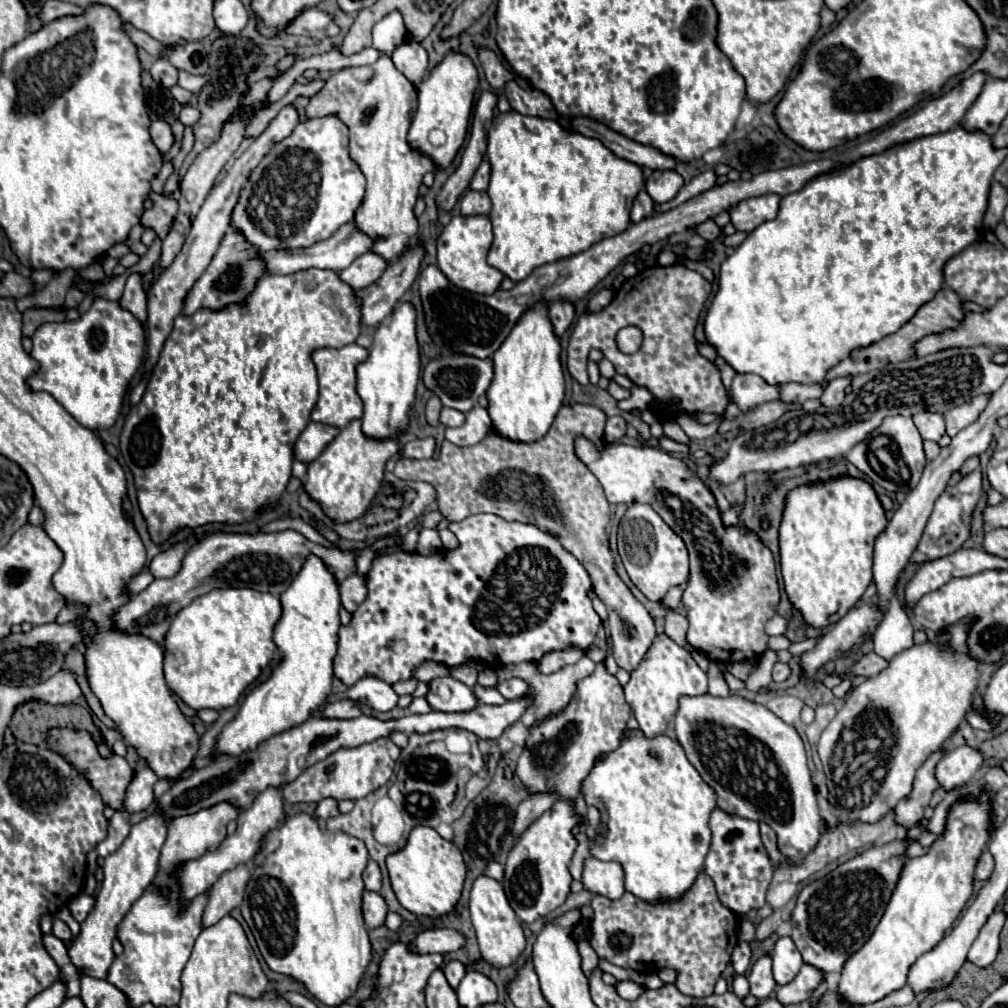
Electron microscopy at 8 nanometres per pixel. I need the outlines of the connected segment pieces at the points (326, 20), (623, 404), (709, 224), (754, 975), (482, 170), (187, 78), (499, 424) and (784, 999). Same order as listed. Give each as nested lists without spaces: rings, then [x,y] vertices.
[[[305,8],[293,18],[293,22],[287,24],[285,32],[309,36],[313,40],[321,40],[321,38],[327,38],[327,36],[337,36],[339,26],[325,12],[321,12],[317,8]]]
[[[633,386],[631,388],[631,396],[627,400],[619,400],[617,406],[619,410],[633,410],[633,408],[641,408],[641,410],[647,410],[651,408],[651,402],[653,402],[653,396],[649,394],[647,388],[641,388],[641,386]]]
[[[707,220],[707,222],[697,224],[697,226],[695,226],[695,232],[697,232],[701,238],[705,238],[707,242],[713,242],[713,240],[717,240],[717,238],[719,238],[721,228],[719,228],[713,220]]]
[[[765,954],[761,956],[755,964],[751,964],[749,968],[749,986],[751,986],[751,994],[757,998],[757,1000],[765,1000],[773,994],[777,982],[773,980],[773,974],[771,974],[771,956]]]
[[[483,160],[481,166],[477,168],[477,172],[475,172],[469,188],[477,190],[477,192],[483,192],[483,190],[487,190],[487,186],[489,186],[489,162]]]
[[[179,72],[178,73],[178,85],[192,93],[197,93],[201,88],[210,82],[211,78],[205,76],[194,76],[188,72]]]
[[[535,302],[527,308],[505,342],[493,354],[495,376],[487,390],[489,416],[493,428],[511,440],[539,440],[553,424],[565,394],[563,368],[559,362],[561,344],[549,320],[547,302]]]
[[[803,964],[801,972],[789,984],[777,986],[777,1000],[783,1006],[809,1000],[811,992],[817,988],[821,978],[825,978],[823,972],[817,972],[817,968],[809,968],[809,964]]]

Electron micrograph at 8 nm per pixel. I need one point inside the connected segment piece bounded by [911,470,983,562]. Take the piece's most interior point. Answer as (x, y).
(948, 527)

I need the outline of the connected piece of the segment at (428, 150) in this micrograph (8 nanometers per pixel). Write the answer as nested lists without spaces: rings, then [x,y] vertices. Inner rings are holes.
[[[449,50],[445,58],[431,70],[431,76],[417,86],[419,108],[413,116],[413,124],[409,130],[409,144],[413,144],[413,148],[421,148],[421,152],[431,156],[433,162],[441,168],[453,162],[457,150],[461,148],[463,140],[467,137],[469,116],[471,116],[473,96],[475,96],[477,86],[479,86],[479,72],[473,60],[457,50]],[[433,130],[441,130],[445,134],[443,144],[437,146],[429,140],[429,134]]]

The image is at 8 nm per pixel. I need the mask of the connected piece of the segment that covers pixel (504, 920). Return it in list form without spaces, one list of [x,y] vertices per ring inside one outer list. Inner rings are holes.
[[[479,876],[473,884],[473,890],[471,890],[469,908],[471,908],[473,926],[475,926],[475,932],[477,932],[481,960],[485,960],[487,964],[491,964],[495,968],[511,966],[525,950],[525,936],[523,936],[521,922],[517,920],[513,908],[507,902],[503,886],[493,878]]]

